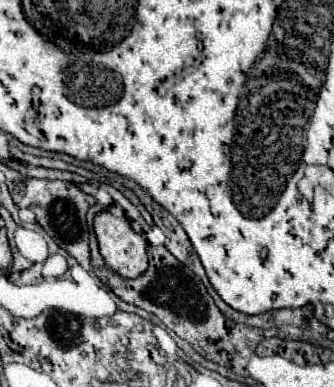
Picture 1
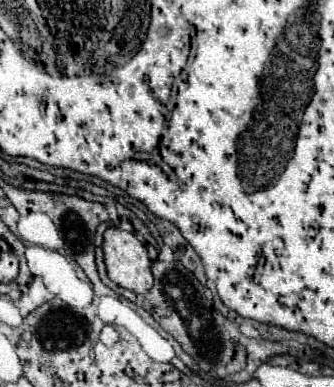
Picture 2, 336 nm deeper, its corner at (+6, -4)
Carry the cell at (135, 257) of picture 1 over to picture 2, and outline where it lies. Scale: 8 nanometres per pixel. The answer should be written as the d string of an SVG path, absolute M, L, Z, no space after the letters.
M109 227L103 235L107 275L113 283L133 293L147 293L153 285L151 261L145 245L129 231Z

